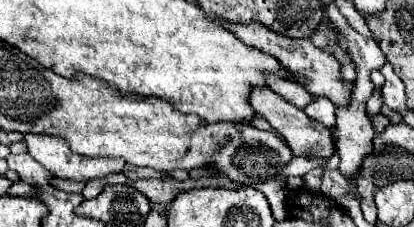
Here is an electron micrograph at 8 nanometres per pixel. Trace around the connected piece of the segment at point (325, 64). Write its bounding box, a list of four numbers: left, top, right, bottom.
[220,20,352,106]

